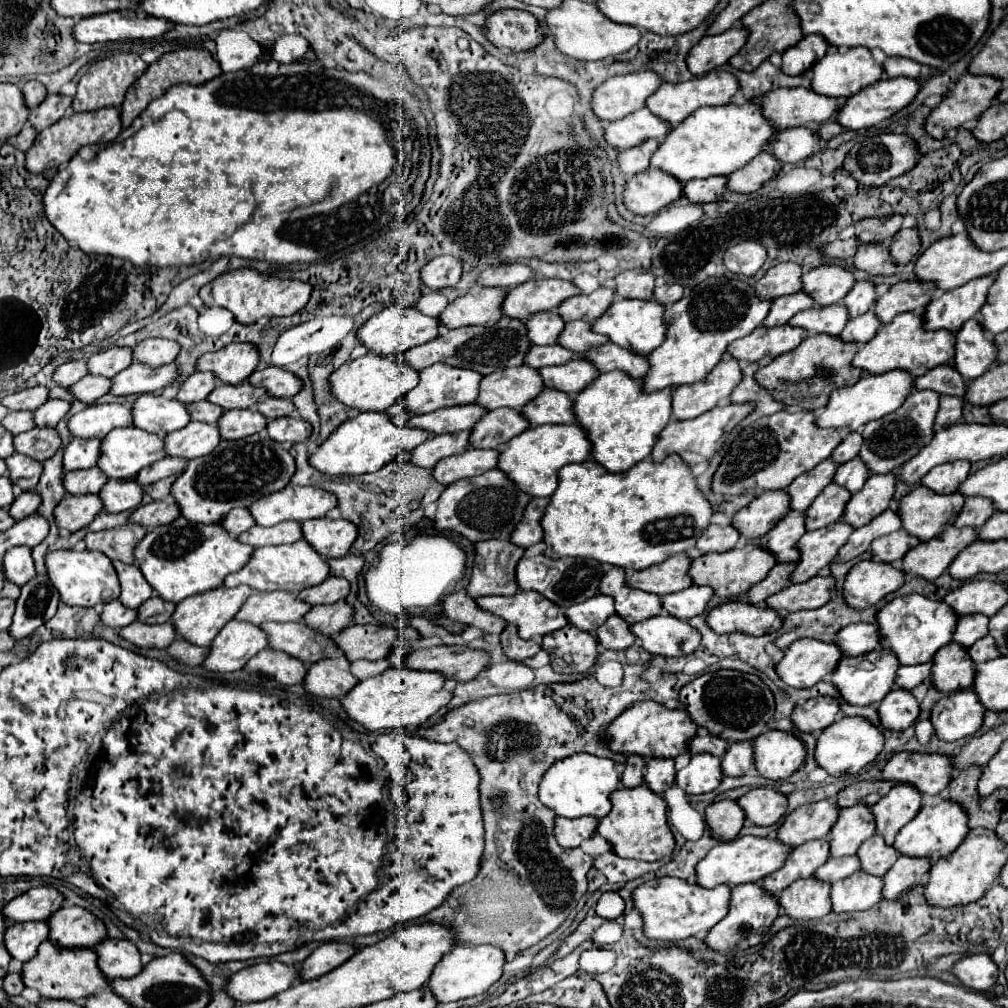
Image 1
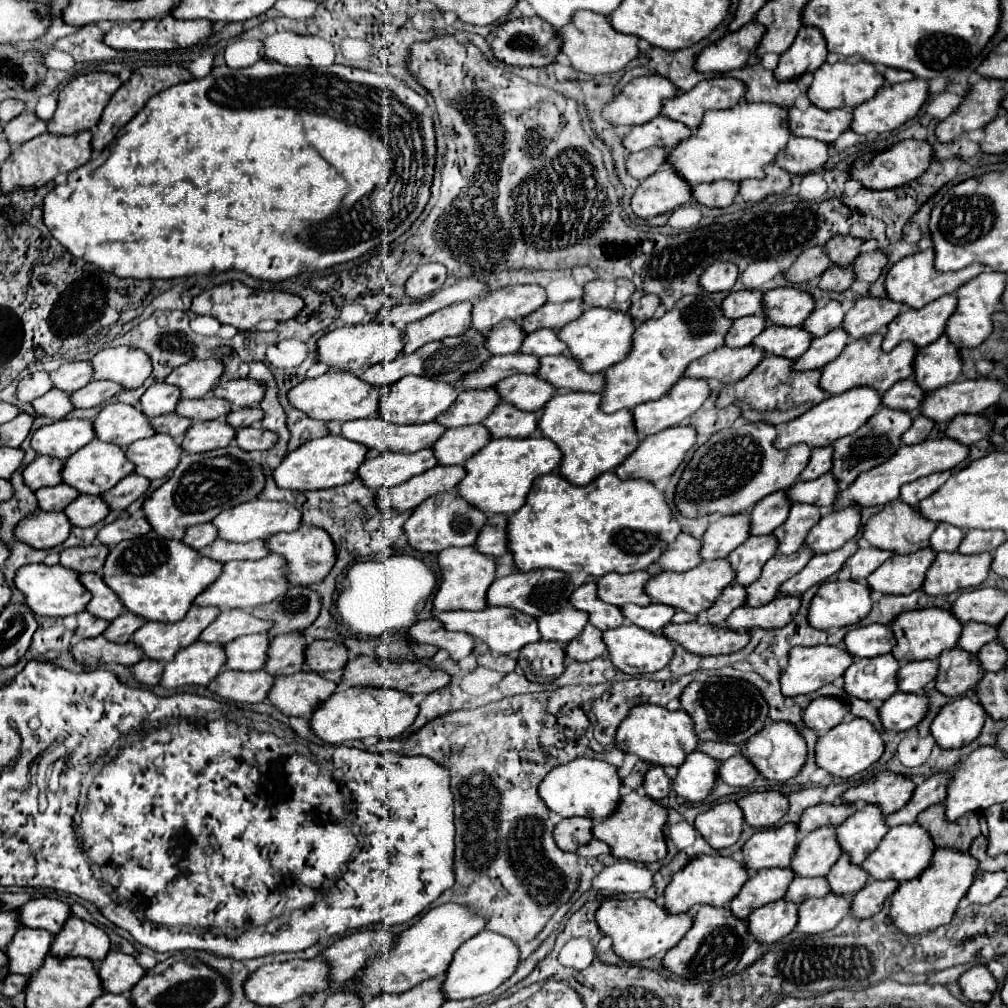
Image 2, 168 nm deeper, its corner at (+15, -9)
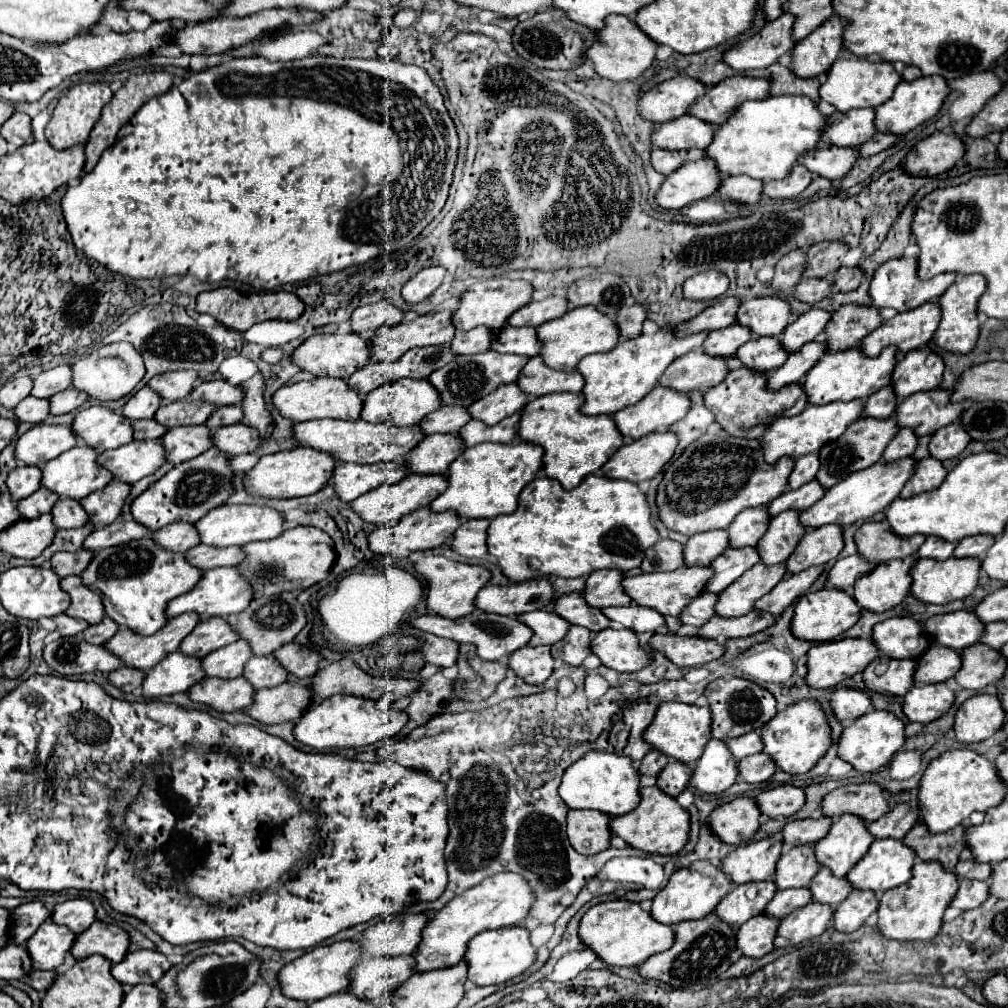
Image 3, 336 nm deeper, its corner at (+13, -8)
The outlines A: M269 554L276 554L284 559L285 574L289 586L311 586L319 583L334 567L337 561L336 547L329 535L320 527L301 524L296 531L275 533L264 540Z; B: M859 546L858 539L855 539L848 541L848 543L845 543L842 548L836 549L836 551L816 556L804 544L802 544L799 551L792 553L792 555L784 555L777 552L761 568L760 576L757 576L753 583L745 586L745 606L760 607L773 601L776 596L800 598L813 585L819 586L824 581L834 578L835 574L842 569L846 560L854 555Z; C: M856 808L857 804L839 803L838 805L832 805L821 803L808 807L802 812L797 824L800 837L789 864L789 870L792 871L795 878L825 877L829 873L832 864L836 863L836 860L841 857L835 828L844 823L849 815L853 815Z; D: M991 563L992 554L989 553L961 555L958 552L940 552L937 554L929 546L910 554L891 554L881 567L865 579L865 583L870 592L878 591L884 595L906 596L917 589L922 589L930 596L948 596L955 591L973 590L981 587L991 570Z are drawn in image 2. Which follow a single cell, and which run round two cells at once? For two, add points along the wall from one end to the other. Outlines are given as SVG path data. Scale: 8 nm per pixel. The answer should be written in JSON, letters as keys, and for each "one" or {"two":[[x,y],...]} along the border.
{"A":"one","B":{"two":[[815,556],[778,588],[779,595]]},"C":{"two":[[835,827],[825,825],[820,829],[800,835]]},"D":{"two":[[936,553],[925,571],[921,588]]}}

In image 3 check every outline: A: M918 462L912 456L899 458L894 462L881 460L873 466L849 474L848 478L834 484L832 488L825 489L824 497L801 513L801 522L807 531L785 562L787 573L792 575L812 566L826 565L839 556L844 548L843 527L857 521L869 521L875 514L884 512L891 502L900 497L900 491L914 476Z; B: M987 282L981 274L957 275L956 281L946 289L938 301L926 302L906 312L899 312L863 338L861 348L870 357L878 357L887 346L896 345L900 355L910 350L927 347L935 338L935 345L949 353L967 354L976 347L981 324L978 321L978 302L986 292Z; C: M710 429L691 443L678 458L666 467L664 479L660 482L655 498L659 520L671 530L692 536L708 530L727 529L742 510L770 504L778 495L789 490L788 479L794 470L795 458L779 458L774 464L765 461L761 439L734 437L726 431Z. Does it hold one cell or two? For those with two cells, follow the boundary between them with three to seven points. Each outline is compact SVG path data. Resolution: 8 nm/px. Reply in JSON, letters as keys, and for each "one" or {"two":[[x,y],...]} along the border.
{"A":{"two":[[842,527],[838,524],[825,523],[817,528],[807,529]]},"B":{"two":[[937,301],[936,303],[941,309],[941,317],[934,331],[935,337]]},"C":"one"}

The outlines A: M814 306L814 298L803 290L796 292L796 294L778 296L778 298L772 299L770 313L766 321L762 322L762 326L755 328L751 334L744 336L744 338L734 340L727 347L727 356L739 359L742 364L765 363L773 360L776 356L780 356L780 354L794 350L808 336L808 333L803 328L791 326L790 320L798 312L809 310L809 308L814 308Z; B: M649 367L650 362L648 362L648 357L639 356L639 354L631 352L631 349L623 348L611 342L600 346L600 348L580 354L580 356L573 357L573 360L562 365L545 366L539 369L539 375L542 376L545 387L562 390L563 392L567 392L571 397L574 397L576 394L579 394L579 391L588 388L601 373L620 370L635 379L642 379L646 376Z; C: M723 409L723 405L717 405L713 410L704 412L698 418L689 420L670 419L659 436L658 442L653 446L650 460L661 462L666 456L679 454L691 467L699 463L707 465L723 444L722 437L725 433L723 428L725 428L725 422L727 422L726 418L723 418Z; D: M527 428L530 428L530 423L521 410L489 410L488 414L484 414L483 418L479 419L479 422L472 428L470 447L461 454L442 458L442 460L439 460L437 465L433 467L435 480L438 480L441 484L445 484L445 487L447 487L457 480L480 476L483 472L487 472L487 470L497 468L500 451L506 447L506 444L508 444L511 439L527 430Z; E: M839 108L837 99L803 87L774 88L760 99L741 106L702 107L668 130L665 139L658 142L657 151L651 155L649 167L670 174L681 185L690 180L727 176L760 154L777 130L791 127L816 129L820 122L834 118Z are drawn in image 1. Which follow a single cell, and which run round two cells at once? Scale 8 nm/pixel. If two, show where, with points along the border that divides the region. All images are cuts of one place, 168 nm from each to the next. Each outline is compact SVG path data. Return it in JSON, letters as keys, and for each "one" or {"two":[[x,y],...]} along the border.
{"A":{"two":[[789,323],[775,325],[762,326]]},"B":{"two":[[579,356],[588,359],[601,372]]},"C":"one","D":{"two":[[470,447],[498,448],[500,450]]},"E":{"two":[[755,102],[760,106],[762,115],[777,129]]}}

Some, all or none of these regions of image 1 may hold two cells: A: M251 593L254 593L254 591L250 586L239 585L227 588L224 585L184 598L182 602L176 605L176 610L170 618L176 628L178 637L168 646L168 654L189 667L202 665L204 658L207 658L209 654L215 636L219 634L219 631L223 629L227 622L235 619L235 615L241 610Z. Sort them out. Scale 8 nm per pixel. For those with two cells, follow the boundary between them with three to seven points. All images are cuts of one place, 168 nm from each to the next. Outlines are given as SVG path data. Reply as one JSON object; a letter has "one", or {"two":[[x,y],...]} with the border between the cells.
{"A":{"two":[[178,637],[181,636],[196,645],[209,647]]}}

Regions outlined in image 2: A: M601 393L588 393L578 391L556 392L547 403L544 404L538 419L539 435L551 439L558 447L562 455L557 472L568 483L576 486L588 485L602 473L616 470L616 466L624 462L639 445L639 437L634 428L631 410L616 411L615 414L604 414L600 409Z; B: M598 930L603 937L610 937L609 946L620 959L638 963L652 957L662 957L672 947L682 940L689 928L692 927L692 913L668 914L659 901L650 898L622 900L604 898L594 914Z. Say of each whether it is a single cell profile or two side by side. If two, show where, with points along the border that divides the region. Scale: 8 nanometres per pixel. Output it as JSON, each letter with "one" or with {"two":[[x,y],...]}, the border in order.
{"A":"one","B":"one"}

